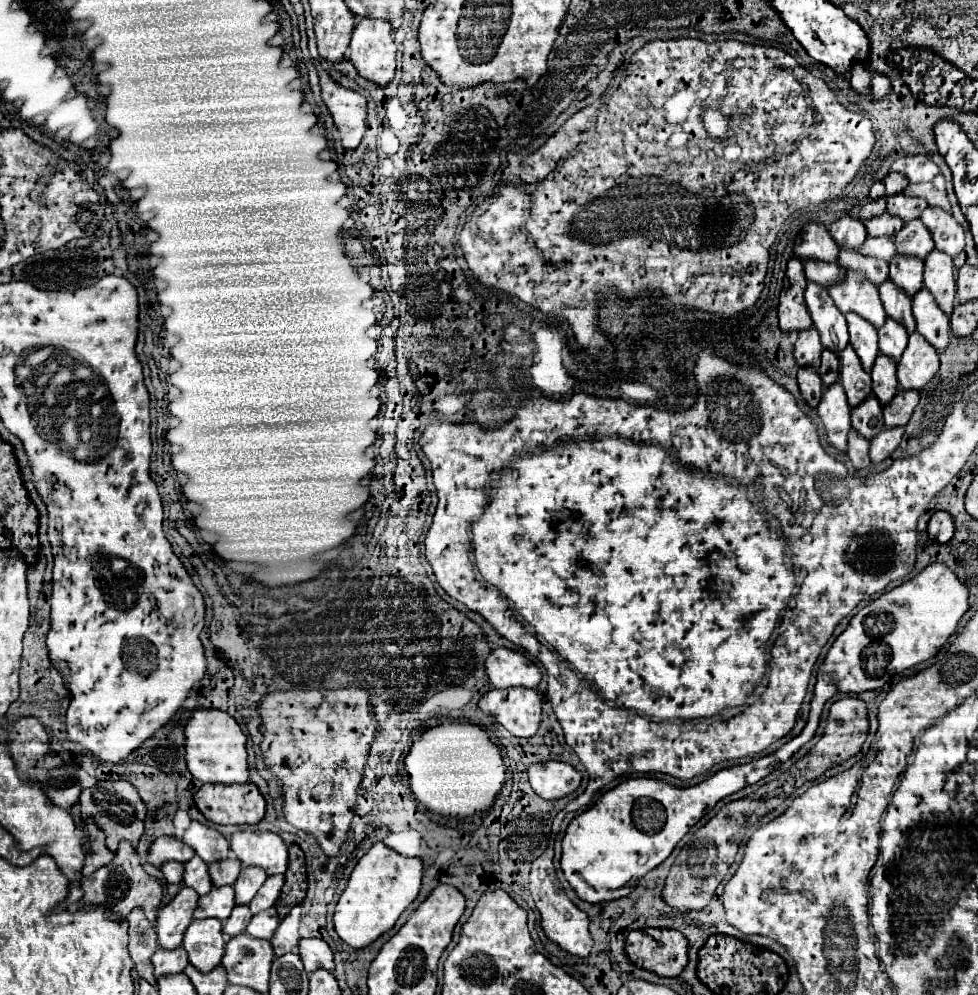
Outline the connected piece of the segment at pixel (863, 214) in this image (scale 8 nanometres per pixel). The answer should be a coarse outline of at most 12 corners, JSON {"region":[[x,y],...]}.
{"region":[[874,200],[856,208],[856,218],[866,222],[886,212],[886,200]]}

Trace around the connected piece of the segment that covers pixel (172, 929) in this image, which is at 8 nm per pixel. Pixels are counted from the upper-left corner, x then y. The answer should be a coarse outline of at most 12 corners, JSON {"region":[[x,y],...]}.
{"region":[[182,886],[158,910],[154,928],[162,948],[182,946],[200,896]]}

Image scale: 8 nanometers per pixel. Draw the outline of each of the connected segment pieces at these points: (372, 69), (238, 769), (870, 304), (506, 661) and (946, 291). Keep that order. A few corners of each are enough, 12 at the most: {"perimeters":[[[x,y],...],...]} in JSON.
{"perimeters":[[[360,18],[350,40],[358,74],[394,78],[392,24]],[[196,710],[184,728],[190,774],[244,784],[246,736],[222,710]],[[848,272],[830,296],[842,314],[854,312],[882,328],[878,288]],[[508,648],[486,658],[494,688],[536,688],[542,678],[530,658]],[[944,252],[924,262],[924,286],[936,304],[954,310],[954,264]]]}

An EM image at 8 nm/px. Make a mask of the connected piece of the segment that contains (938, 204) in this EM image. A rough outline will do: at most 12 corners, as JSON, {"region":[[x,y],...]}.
{"region":[[944,178],[910,184],[904,194],[924,198],[934,208],[950,210]]}

